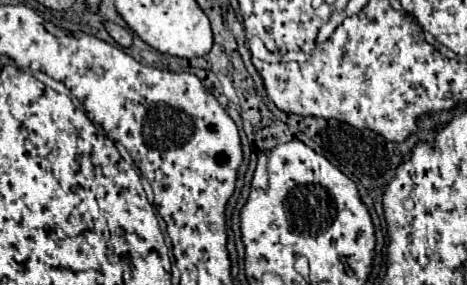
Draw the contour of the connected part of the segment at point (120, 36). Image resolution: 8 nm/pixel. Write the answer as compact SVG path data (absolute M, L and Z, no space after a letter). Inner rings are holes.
M108 22L108 24L106 24L106 30L108 30L108 34L110 34L122 48L130 48L130 46L132 46L132 34L130 34L128 30L124 30L122 26L118 26L118 24L114 24L114 22Z

